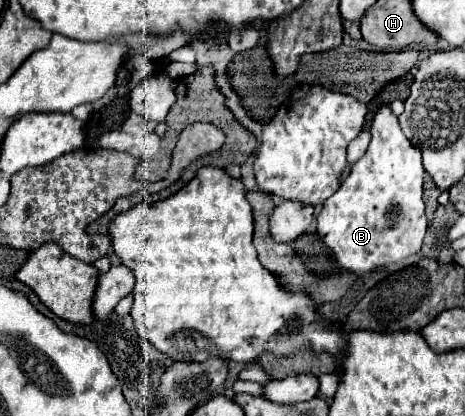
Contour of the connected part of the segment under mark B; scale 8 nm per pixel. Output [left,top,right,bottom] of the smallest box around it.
[318,105,428,275]

